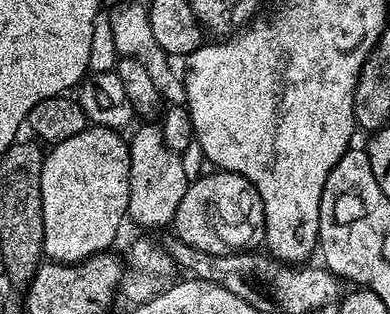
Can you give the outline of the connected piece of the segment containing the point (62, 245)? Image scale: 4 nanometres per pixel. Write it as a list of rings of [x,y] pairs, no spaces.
[[[90,125],[45,154],[41,199],[46,259],[76,264],[112,247],[129,213],[129,144],[121,137],[118,131]]]

